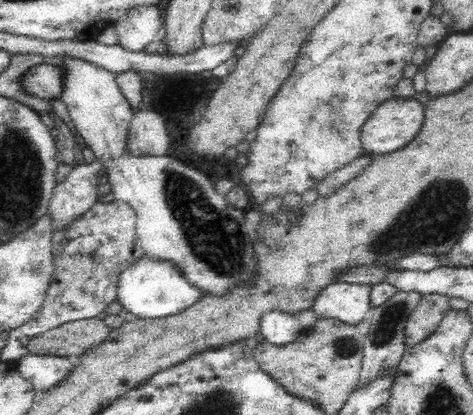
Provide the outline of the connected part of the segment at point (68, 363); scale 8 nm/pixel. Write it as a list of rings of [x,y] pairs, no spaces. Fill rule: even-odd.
[[[28,353],[17,362],[18,372],[34,385],[37,392],[48,392],[72,374],[80,359],[76,356],[57,357]]]

